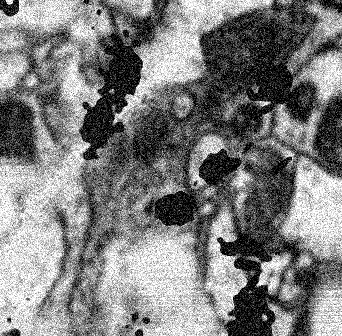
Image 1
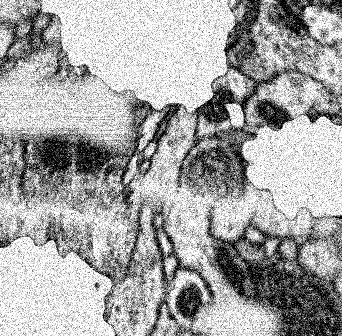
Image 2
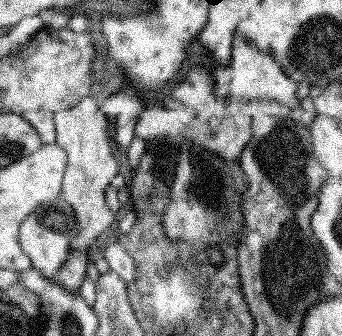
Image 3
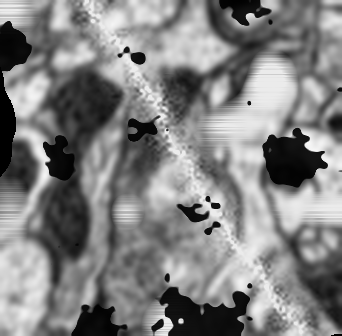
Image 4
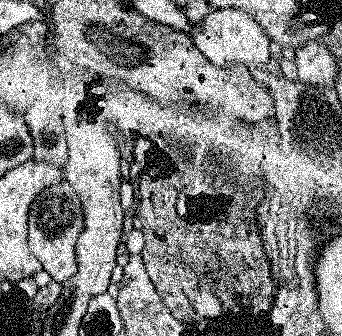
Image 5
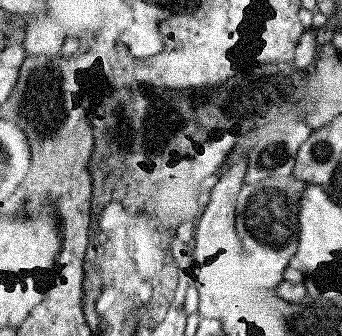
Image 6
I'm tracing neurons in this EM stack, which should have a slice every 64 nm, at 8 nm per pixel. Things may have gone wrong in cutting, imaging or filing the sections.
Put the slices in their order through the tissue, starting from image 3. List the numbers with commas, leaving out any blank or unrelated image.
3, 4, 5, 2, 6, 1

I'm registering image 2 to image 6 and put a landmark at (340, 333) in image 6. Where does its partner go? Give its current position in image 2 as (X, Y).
(294, 305)

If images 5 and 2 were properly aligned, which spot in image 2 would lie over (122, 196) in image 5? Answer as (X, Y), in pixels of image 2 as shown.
(148, 160)

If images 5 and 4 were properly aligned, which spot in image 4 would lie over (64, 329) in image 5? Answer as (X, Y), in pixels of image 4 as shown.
(305, 295)

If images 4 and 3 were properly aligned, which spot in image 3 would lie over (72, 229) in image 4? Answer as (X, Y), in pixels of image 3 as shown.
(283, 271)

